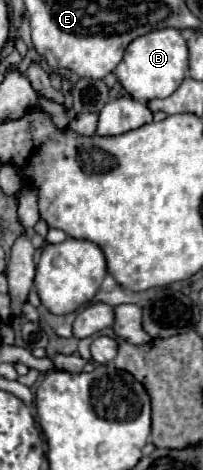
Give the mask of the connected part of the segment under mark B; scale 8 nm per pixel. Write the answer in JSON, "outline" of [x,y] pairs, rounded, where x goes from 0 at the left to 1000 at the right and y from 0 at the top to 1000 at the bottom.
{"outline":[[[872,60],[754,64],[665,81],[606,115],[606,128],[567,145],[567,162],[596,183],[685,217],[754,209],[823,209],[862,196],[862,183],[921,162],[921,89]]]}

